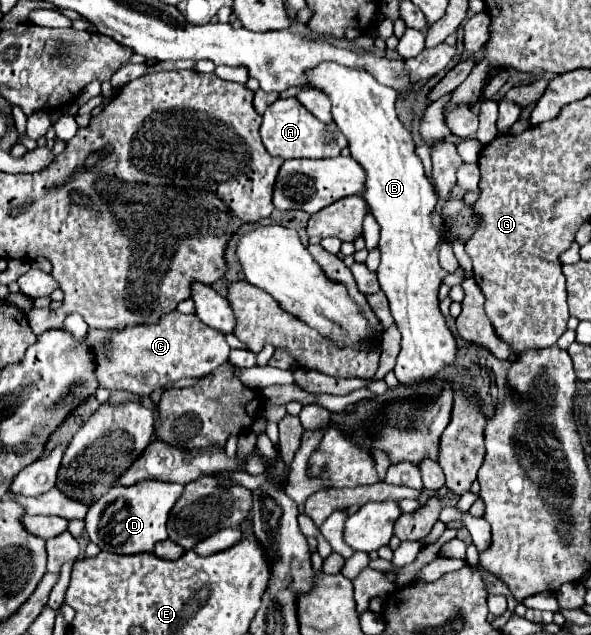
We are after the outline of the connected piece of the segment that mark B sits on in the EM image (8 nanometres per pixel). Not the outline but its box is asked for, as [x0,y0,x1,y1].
[310,62,456,386]

